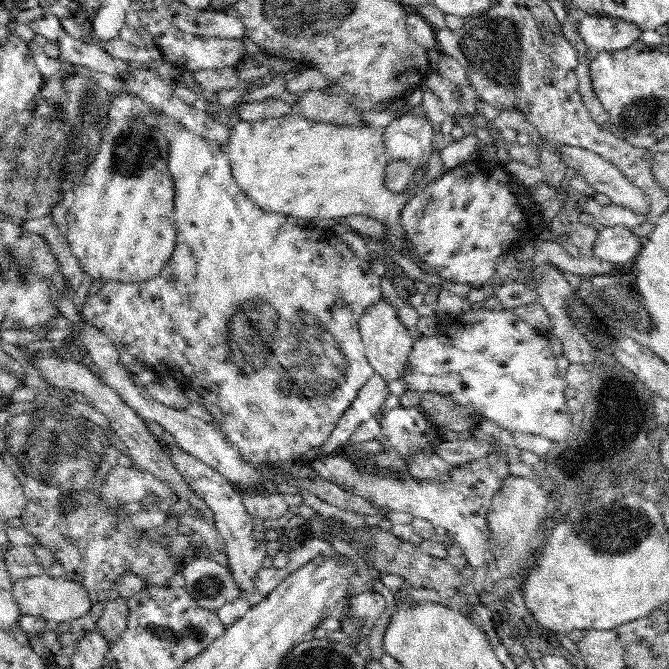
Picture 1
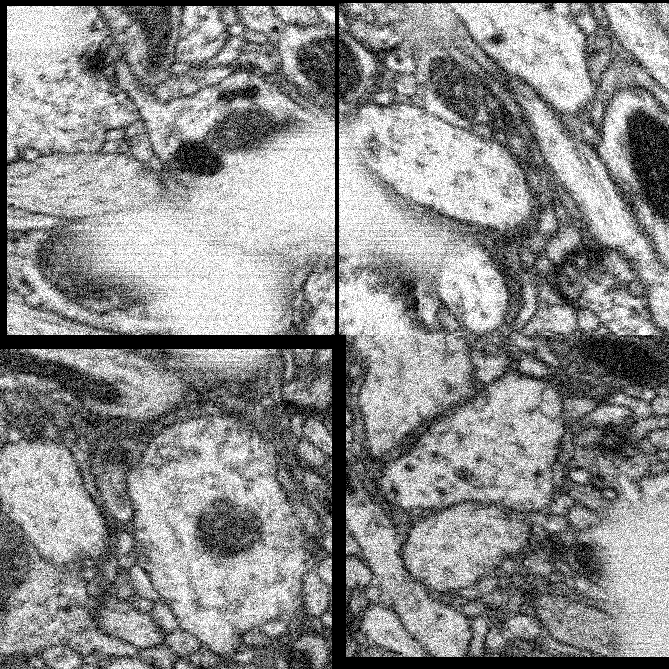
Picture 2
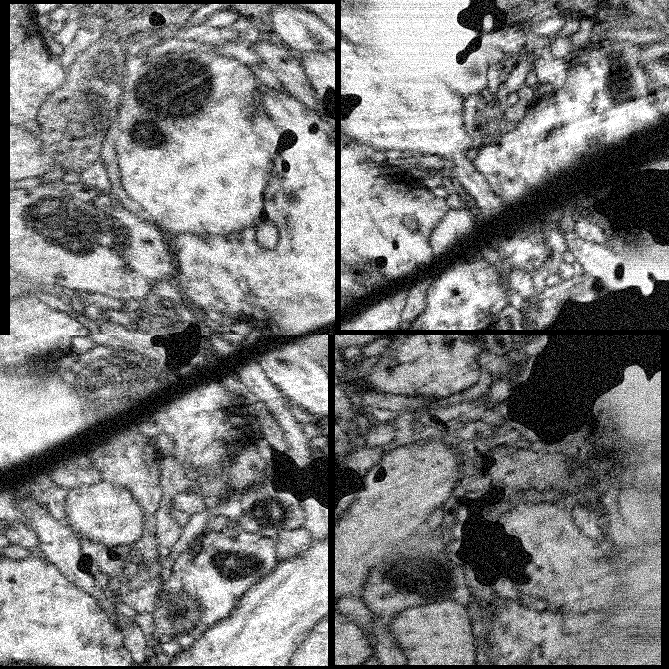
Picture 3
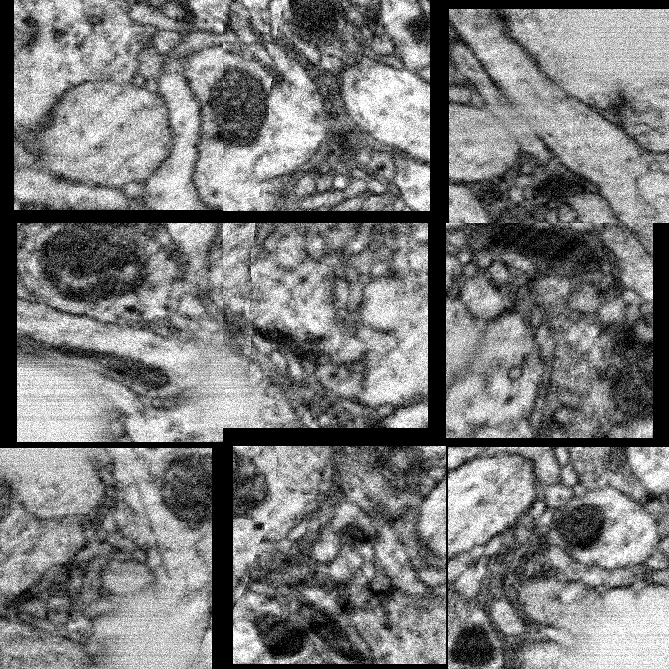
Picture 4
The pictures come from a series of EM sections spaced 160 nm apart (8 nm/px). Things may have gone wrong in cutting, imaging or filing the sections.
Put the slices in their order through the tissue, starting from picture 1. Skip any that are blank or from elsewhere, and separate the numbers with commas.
1, 3, 2, 4

